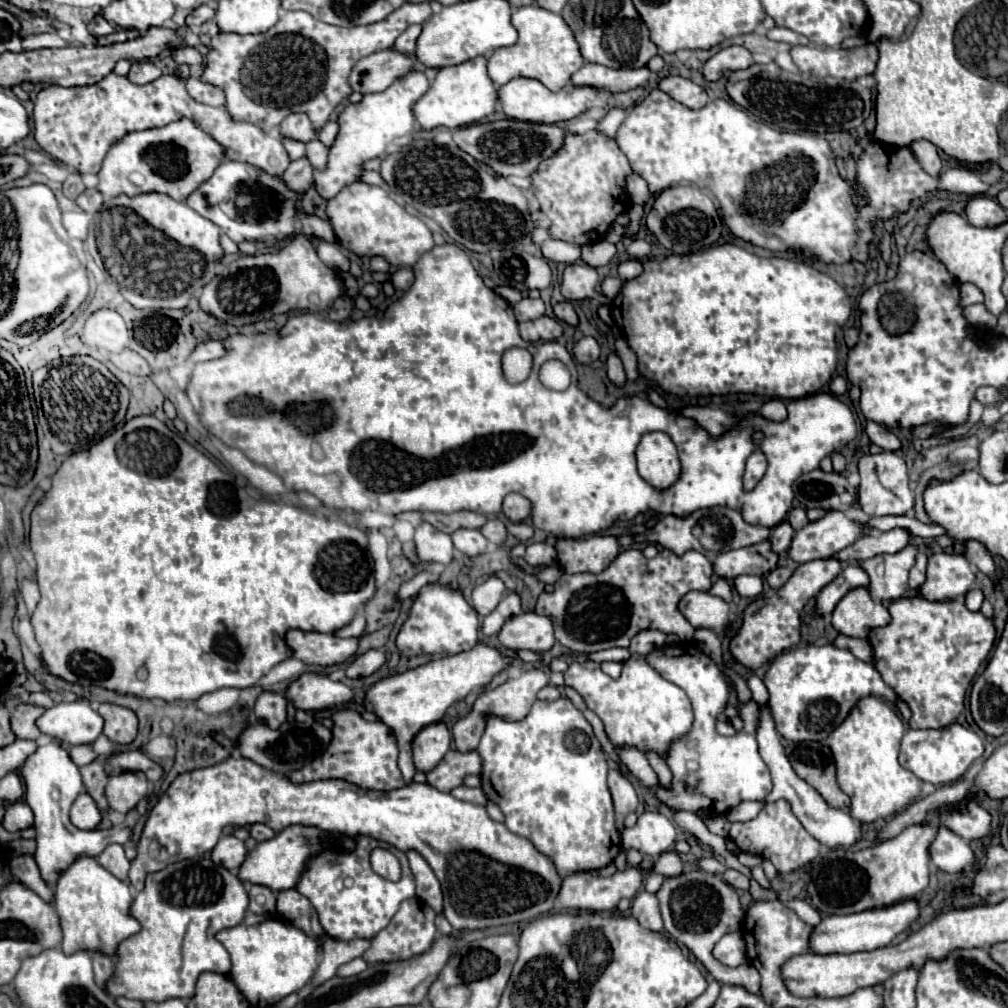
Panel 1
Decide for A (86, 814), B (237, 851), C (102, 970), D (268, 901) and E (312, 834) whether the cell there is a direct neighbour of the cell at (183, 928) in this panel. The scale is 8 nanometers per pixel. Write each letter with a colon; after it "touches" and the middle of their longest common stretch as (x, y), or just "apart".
A: apart
B: touches (220, 865)
C: touches (112, 972)
D: touches (248, 898)
E: touches (240, 879)

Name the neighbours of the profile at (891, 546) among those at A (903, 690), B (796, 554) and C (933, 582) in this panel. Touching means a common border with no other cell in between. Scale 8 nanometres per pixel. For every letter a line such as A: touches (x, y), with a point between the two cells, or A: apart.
A: apart
B: touches (850, 543)
C: apart

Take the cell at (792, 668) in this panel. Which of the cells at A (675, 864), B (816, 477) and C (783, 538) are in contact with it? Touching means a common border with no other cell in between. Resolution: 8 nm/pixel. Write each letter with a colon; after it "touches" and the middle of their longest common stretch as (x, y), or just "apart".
A: apart
B: apart
C: apart

